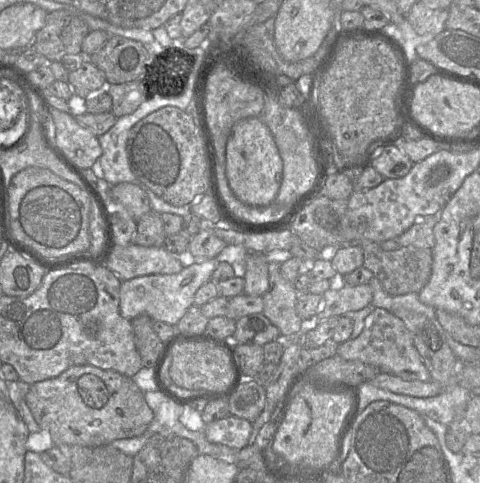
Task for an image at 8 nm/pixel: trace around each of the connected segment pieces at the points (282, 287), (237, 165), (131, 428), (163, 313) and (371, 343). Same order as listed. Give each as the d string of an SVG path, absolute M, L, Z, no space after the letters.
M279 262L269 263L269 288L263 294L263 314L274 324L282 336L297 333L302 319L296 311L299 293L292 282L280 272Z
M258 117L237 121L226 143L226 178L234 196L249 206L271 204L279 191L283 161L267 125Z
M91 365L72 366L57 377L32 384L25 401L38 425L51 435L54 446L102 446L114 440L137 437L147 430L154 418L144 392L131 377Z
M216 259L187 260L183 269L176 274L150 274L122 281L119 304L121 316L132 320L140 314L147 314L153 321L161 321L176 326L185 312L194 305L196 291L211 280L216 265Z
M374 308L365 319L361 334L339 344L337 355L345 360L356 360L379 368L381 373L398 376L406 381L431 381L431 374L425 366L413 342L413 334L404 322L383 308Z

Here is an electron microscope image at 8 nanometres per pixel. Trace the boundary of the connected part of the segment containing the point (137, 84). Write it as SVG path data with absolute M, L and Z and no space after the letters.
M135 80L123 84L107 84L105 89L112 99L111 112L116 118L133 113L148 98L148 84Z

